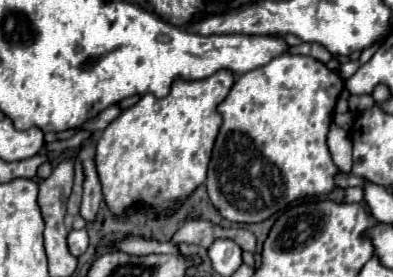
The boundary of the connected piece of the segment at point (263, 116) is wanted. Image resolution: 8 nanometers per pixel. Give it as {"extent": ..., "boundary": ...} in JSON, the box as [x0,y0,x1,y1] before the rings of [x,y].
{"extent":[206,53,344,223],"boundary":[[[290,53],[236,79],[226,99],[218,105],[224,123],[212,151],[206,179],[208,197],[222,217],[234,223],[262,223],[300,197],[326,195],[336,187],[334,175],[338,167],[328,153],[326,135],[342,89],[344,79],[338,71],[330,71],[314,57]]]}

